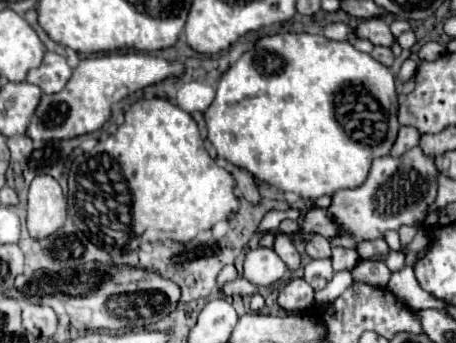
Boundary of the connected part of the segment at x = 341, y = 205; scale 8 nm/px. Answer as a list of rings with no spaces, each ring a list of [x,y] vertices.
[[[411,148],[399,158],[381,156],[373,160],[367,180],[353,190],[339,190],[333,194],[333,204],[329,216],[337,218],[341,226],[341,236],[331,240],[331,244],[355,248],[359,240],[383,238],[387,230],[399,230],[403,224],[419,224],[425,220],[427,208],[435,202],[437,194],[437,170],[431,156],[425,156],[423,150]]]

